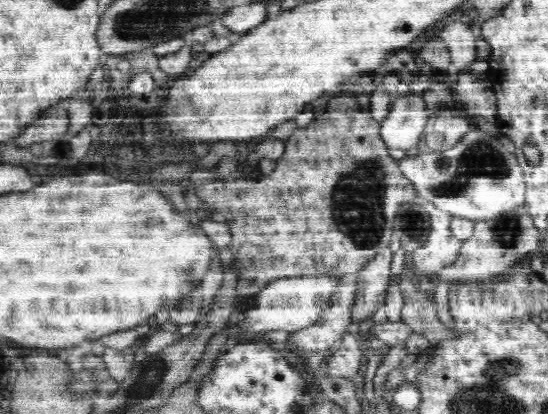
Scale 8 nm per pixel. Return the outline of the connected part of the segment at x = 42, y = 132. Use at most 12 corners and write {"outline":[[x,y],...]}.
{"outline":[[48,108],[16,142],[54,142],[70,126],[68,108]]}

